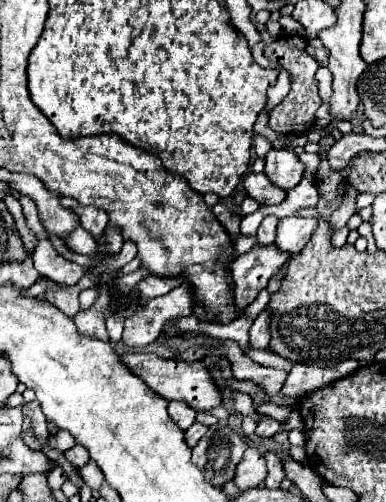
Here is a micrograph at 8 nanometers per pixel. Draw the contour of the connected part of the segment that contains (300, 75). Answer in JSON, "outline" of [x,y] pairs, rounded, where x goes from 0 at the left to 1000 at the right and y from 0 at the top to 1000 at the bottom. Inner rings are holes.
{"outline":[[[754,70],[754,74],[723,74],[681,98],[681,110],[697,122],[728,125],[728,133],[754,149],[749,189],[697,225],[697,253],[718,265],[790,265],[790,261],[806,261],[816,249],[816,221],[832,209],[826,185],[821,185],[821,157],[816,157],[826,125],[790,102],[790,94],[795,94],[790,74]]]}

